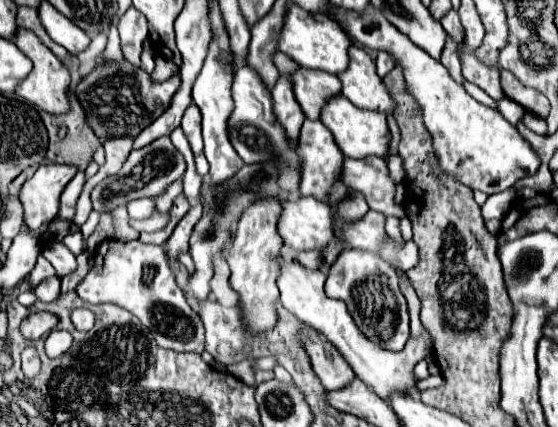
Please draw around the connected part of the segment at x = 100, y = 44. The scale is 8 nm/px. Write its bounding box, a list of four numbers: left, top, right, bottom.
[77,34,107,62]

